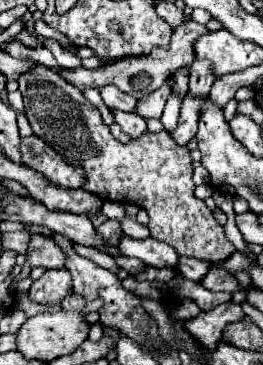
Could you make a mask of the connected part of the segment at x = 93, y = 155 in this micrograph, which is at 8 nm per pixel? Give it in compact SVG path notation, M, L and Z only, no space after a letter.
M36 65L18 83L34 135L58 151L66 163L84 169L88 179L82 189L104 201L140 205L150 217L150 235L172 245L182 257L222 263L236 251L226 239L224 227L214 219L206 203L194 195L190 149L176 145L170 133L146 133L134 141L120 143L112 137L110 127L104 125L100 111L58 73Z

